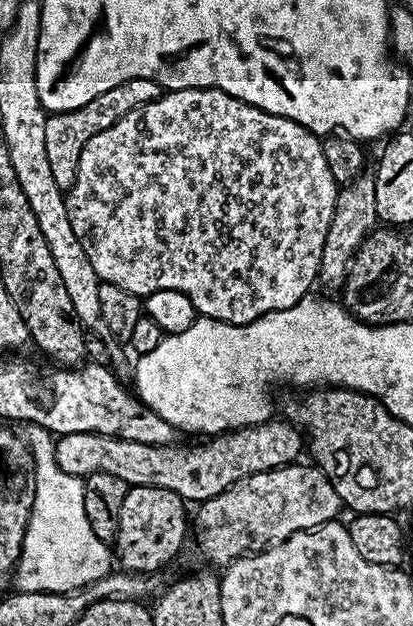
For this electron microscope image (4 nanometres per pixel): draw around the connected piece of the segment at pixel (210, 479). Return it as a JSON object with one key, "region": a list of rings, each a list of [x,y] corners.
{"region":[[[271,419],[263,425],[247,429],[231,429],[229,433],[211,436],[203,445],[149,445],[132,443],[132,439],[109,437],[99,433],[76,432],[55,442],[54,460],[62,471],[83,479],[93,473],[116,475],[127,487],[164,487],[176,491],[187,503],[201,503],[228,491],[232,483],[260,471],[293,465],[304,453],[304,433],[289,420]]]}

